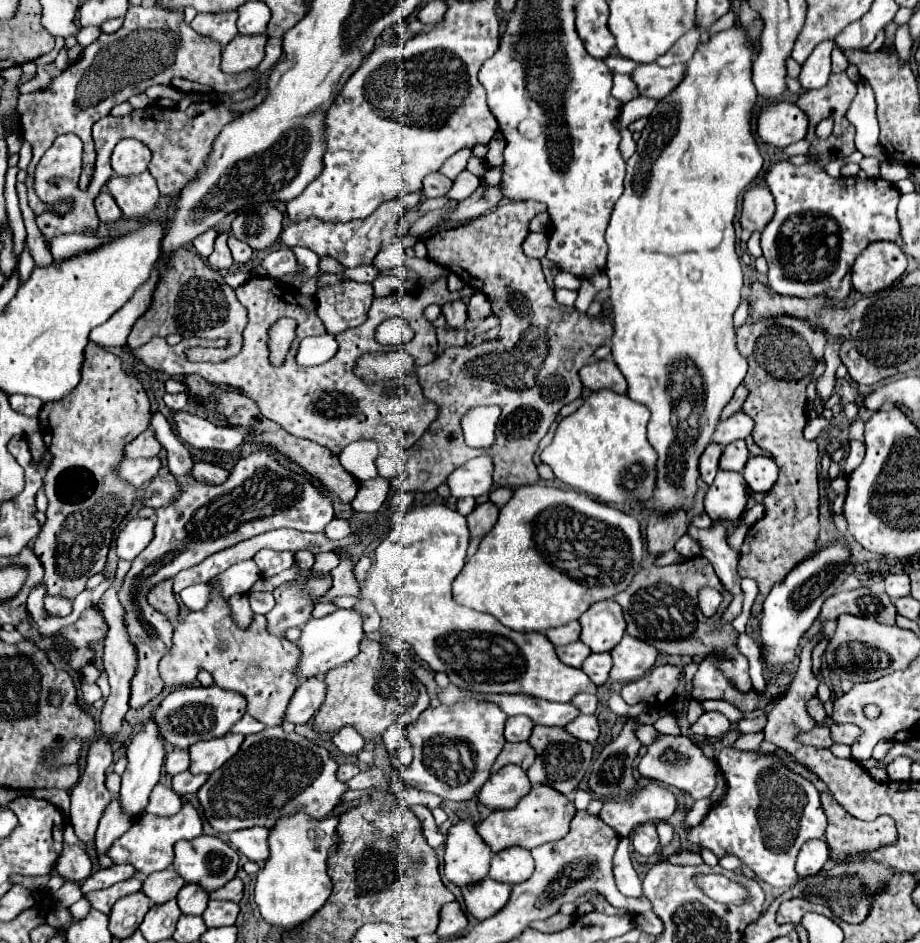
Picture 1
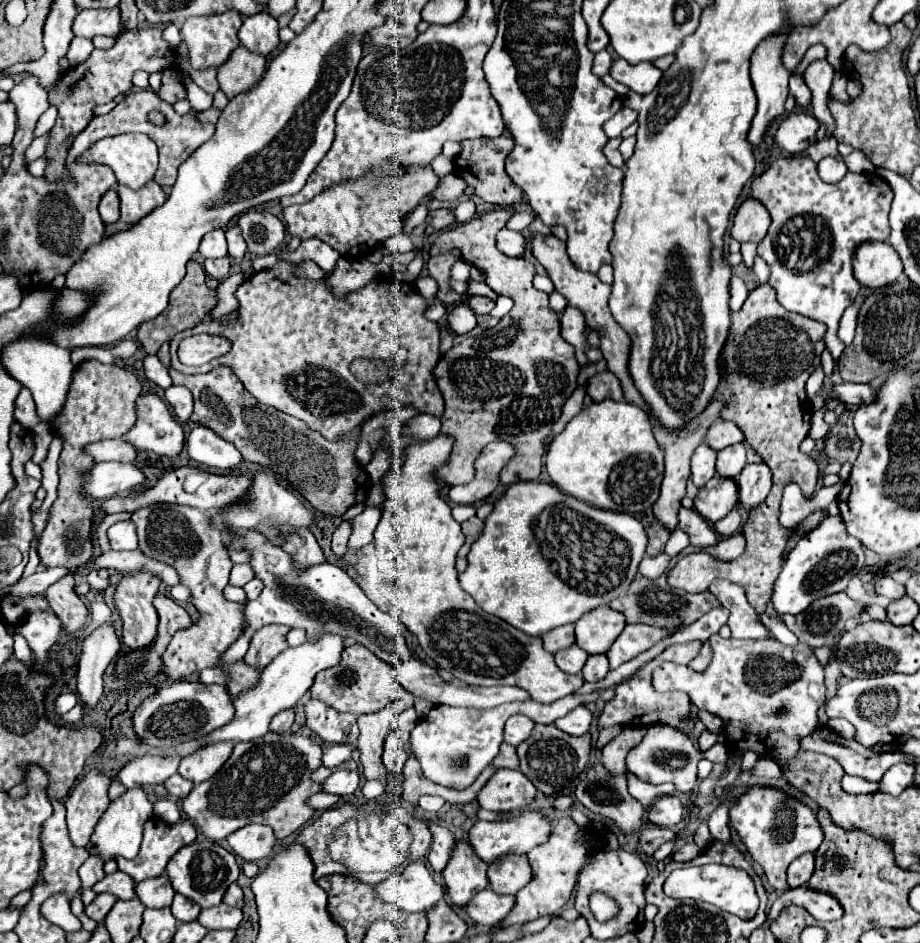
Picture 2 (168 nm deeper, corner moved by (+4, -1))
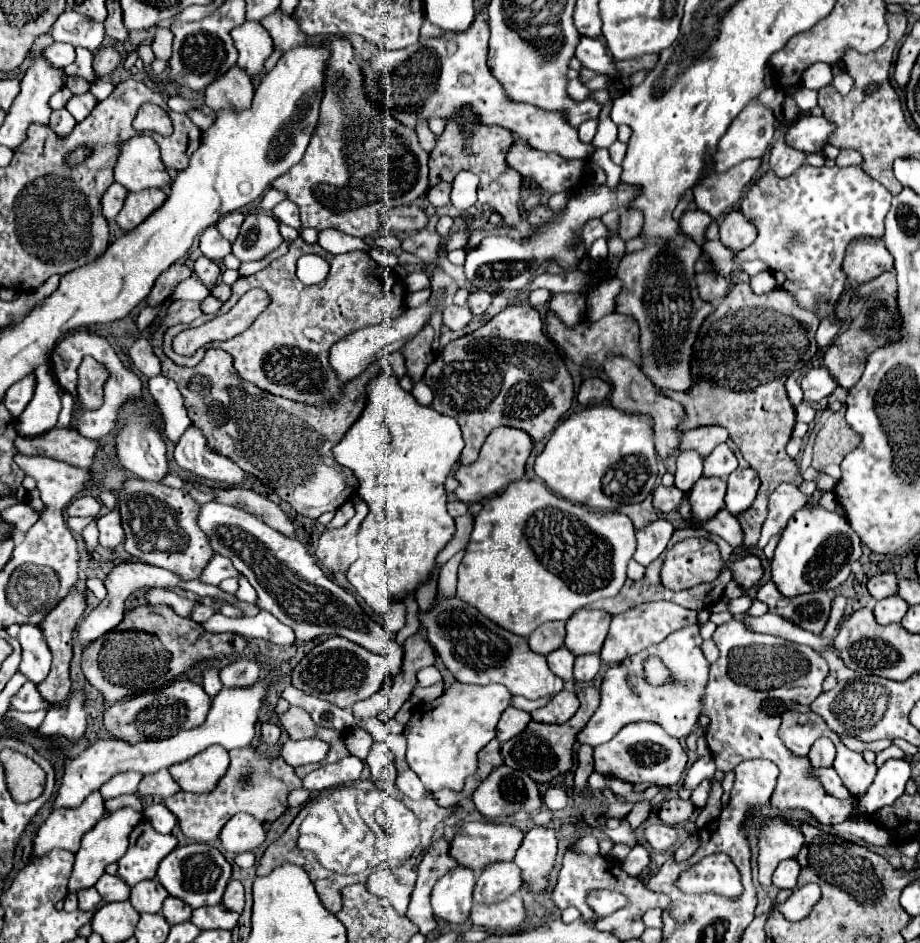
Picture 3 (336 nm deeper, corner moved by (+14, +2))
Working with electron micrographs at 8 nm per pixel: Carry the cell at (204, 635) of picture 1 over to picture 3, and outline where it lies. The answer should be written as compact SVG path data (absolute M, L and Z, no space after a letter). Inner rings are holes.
M108 460L104 464L104 476L100 478L98 486L110 492L112 486L118 486L118 512L122 516L122 524L126 530L124 548L130 556L154 566L174 570L184 580L200 578L202 570L214 556L214 550L210 548L208 536L196 524L200 504L192 500L186 490L174 490L160 482L132 478L126 472L126 468L122 468L114 460Z

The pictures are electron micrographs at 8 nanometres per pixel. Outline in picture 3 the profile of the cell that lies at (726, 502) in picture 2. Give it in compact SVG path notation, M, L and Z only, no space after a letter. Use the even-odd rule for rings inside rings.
M702 476L690 492L690 512L694 522L706 522L718 514L724 506L726 482L722 478Z

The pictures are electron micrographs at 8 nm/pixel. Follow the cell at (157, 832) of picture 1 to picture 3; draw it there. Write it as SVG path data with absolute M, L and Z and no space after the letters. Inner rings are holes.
M142 820L132 830L126 854L118 860L118 876L128 886L134 886L142 880L152 880L158 864L176 848L176 844L178 840L172 834L158 834L146 820Z

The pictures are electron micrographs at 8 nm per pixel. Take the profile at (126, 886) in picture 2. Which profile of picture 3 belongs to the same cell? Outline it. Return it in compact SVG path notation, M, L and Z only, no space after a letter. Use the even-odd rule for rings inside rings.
M104 874L96 882L96 890L104 902L122 902L122 900L130 898L130 886L120 876Z

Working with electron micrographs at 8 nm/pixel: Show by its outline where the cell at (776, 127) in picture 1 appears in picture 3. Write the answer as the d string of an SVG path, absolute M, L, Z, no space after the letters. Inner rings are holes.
M802 114L786 132L786 144L802 152L822 152L834 134L834 122L828 122L824 116L816 118Z

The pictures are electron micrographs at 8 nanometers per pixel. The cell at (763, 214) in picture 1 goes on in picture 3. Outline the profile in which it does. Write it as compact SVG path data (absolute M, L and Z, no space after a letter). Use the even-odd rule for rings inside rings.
M732 210L720 224L720 242L734 252L750 246L754 238L756 228L742 216L740 210Z

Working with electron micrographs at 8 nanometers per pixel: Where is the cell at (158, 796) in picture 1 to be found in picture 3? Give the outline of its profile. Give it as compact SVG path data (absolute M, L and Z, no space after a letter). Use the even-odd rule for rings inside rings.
M152 804L144 808L144 818L154 826L160 834L170 834L176 826L176 816L164 804Z

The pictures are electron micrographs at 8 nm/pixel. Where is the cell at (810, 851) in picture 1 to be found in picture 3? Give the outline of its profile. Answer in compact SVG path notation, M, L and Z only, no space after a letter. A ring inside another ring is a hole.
M792 858L792 860L784 860L782 864L778 864L774 876L772 876L772 884L776 888L788 888L792 890L796 886L796 878L798 878L798 872L800 872L800 864Z

